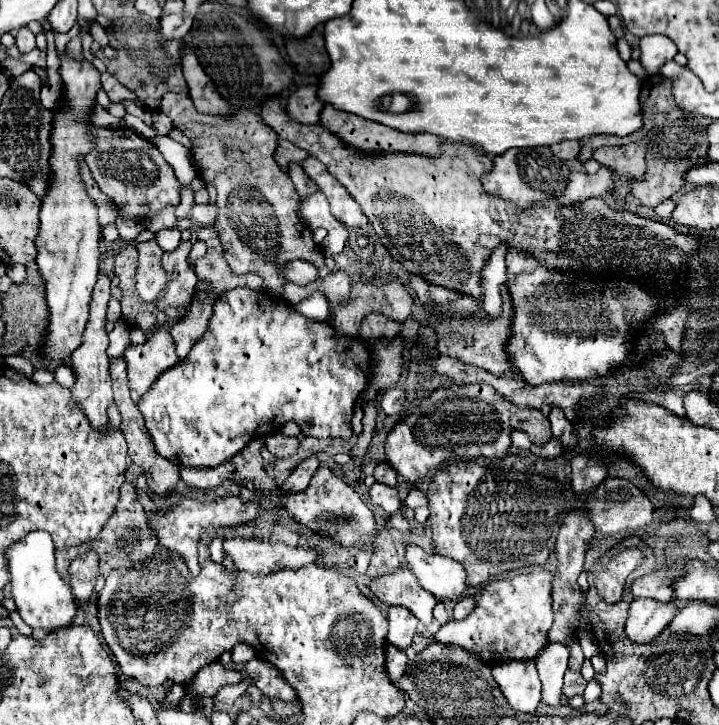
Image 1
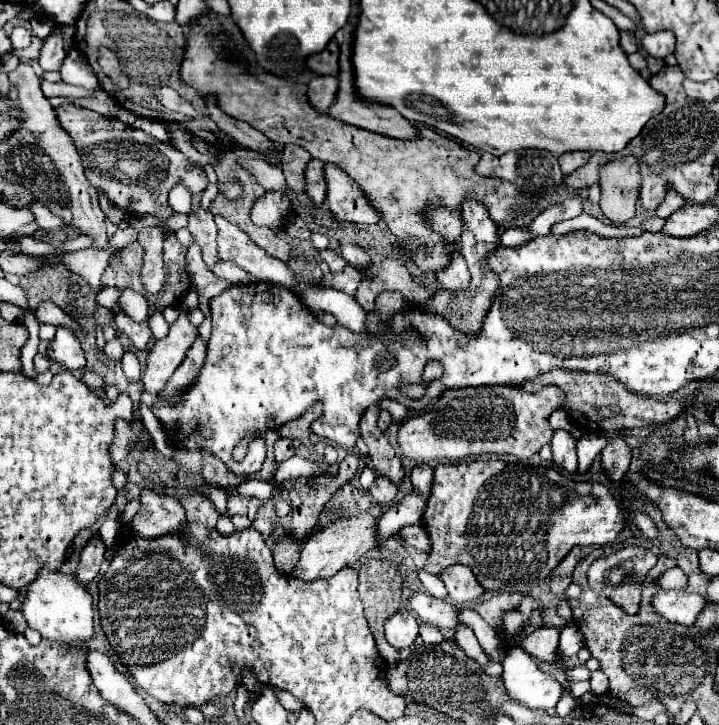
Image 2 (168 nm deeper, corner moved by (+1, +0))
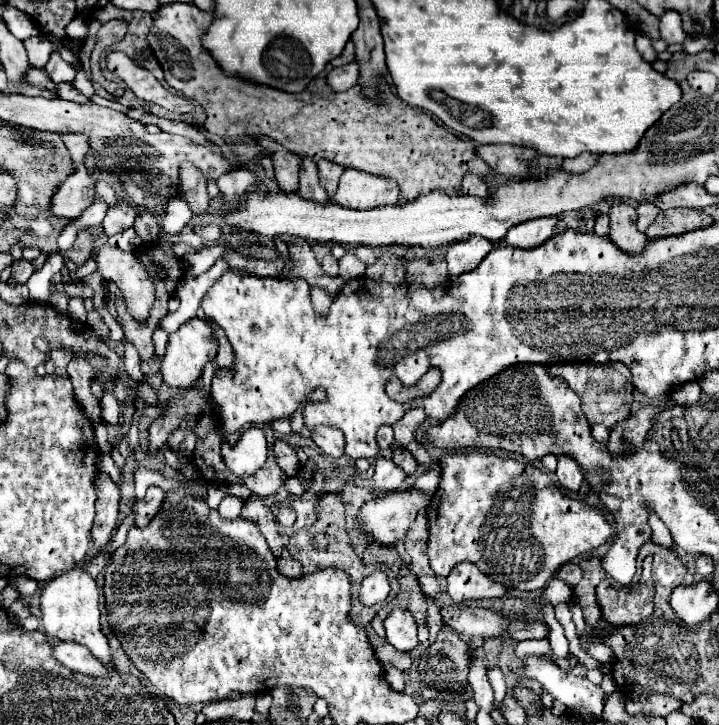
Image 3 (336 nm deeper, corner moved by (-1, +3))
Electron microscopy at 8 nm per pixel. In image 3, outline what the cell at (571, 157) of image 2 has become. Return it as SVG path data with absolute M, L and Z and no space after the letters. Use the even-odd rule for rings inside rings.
M584 152L576 158L568 158L564 160L564 170L566 172L586 172L588 168L592 168L594 164L598 162L598 154L590 154L590 152Z

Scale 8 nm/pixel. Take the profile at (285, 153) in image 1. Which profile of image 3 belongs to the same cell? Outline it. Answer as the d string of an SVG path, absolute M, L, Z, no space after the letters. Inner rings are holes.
M302 158L302 170L300 170L300 196L304 196L304 200L312 200L312 202L320 202L326 204L330 202L330 198L326 196L324 188L318 182L318 168L316 162L312 162L310 158Z

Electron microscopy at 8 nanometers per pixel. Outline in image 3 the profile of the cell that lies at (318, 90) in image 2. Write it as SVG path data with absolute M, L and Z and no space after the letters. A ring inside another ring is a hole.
M350 62L346 66L340 66L340 68L334 68L330 74L328 74L328 84L332 86L334 92L344 92L348 88L352 88L360 78L360 66L356 62Z

